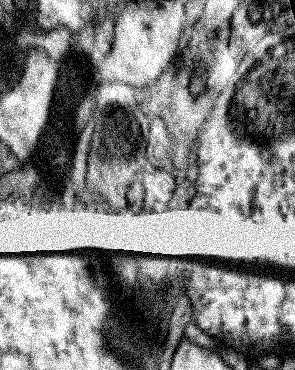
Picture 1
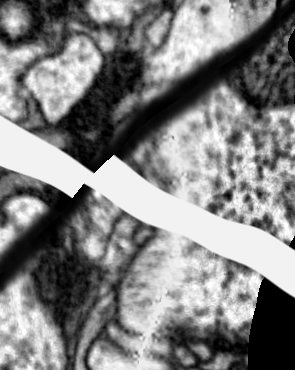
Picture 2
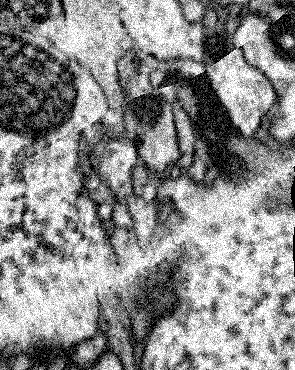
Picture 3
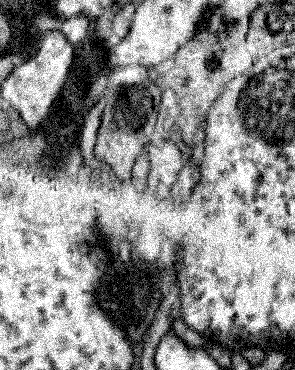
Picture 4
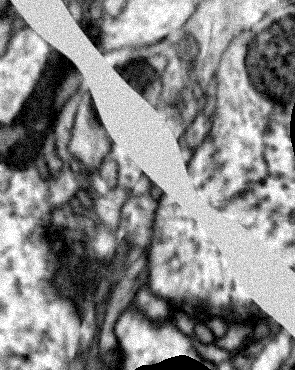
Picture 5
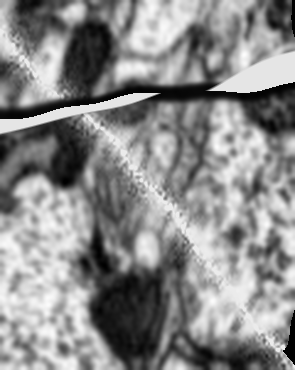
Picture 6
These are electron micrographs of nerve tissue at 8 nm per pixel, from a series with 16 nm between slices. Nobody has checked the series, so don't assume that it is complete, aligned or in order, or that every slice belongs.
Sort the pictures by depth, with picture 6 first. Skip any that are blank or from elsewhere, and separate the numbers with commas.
6, 1, 4, 2, 5, 3

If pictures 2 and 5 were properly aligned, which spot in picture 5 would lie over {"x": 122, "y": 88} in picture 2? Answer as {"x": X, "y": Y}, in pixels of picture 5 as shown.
{"x": 66, "y": 70}

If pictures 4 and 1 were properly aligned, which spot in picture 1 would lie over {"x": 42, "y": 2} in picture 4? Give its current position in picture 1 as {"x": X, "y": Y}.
{"x": 22, "y": 17}

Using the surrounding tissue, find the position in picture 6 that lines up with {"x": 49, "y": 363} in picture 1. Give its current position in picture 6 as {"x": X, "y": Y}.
{"x": 32, "y": 329}

